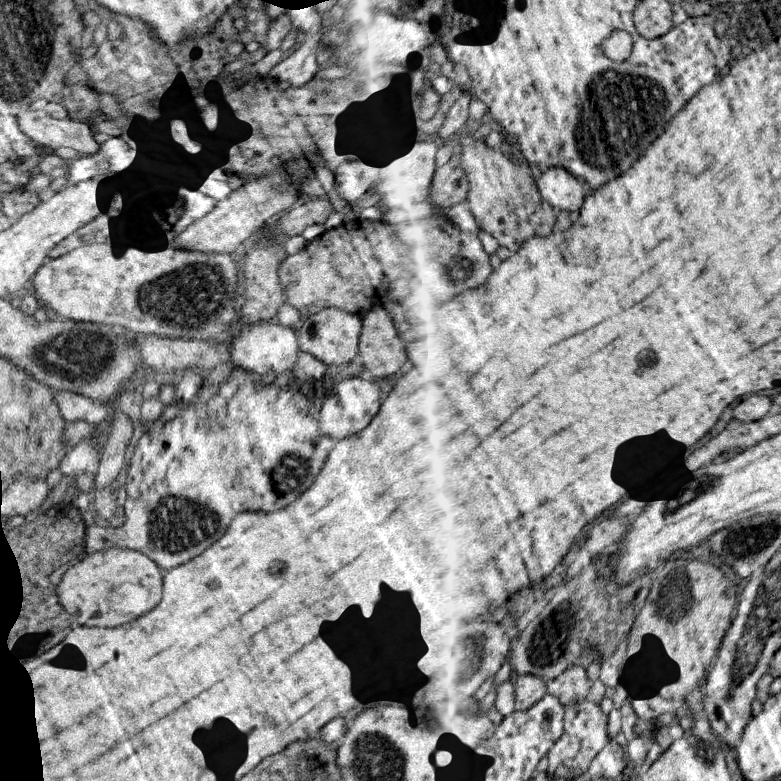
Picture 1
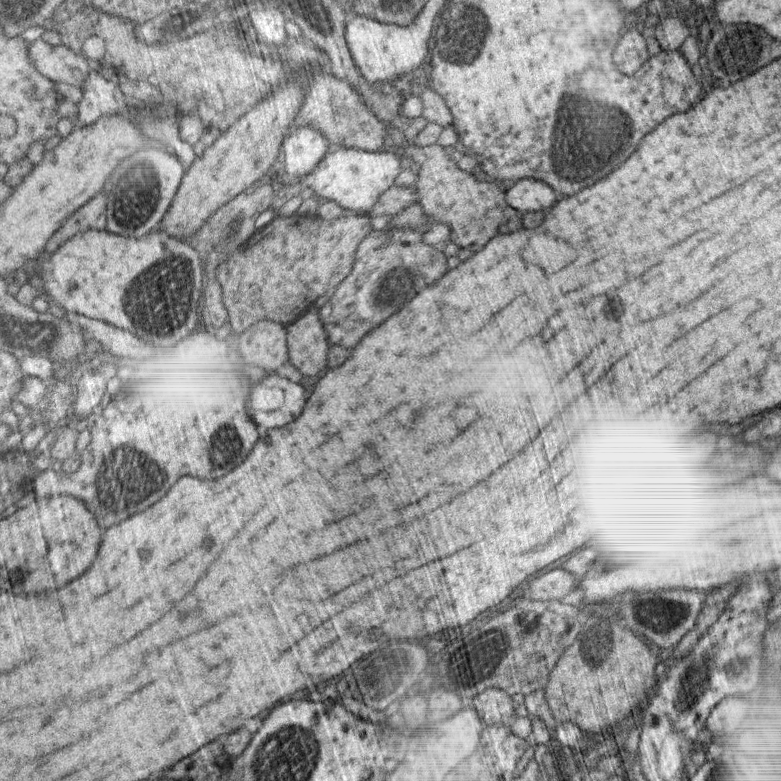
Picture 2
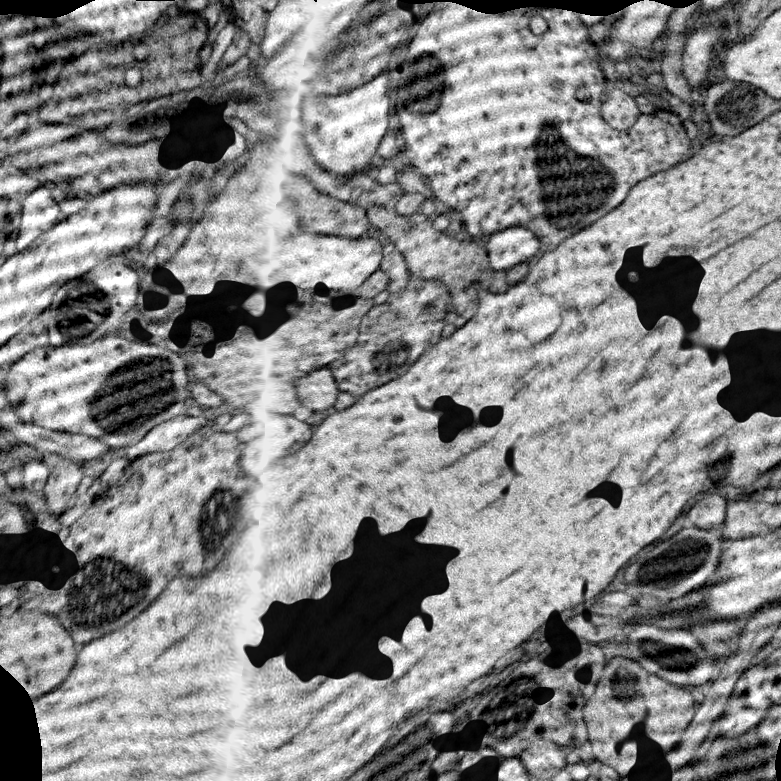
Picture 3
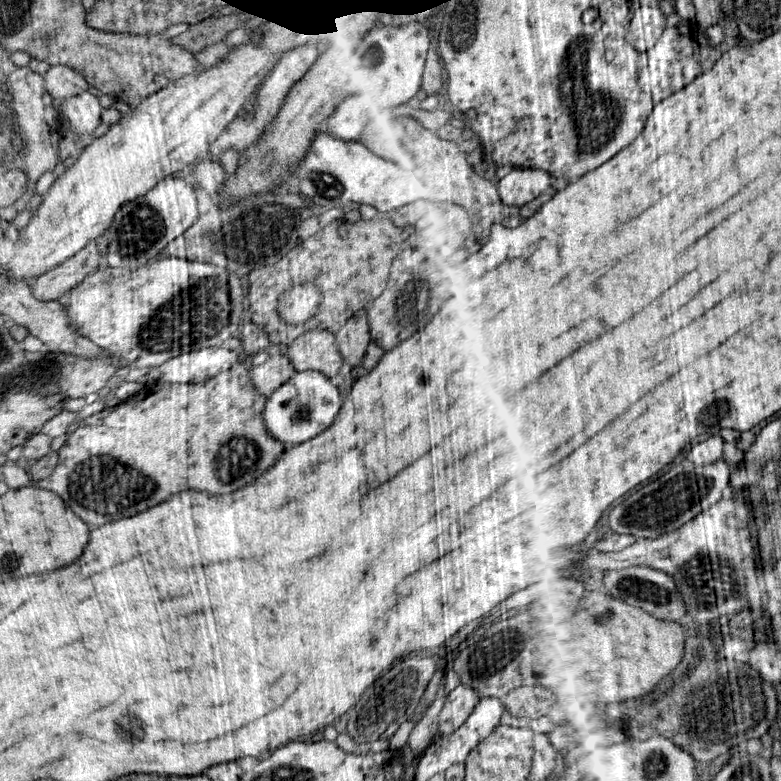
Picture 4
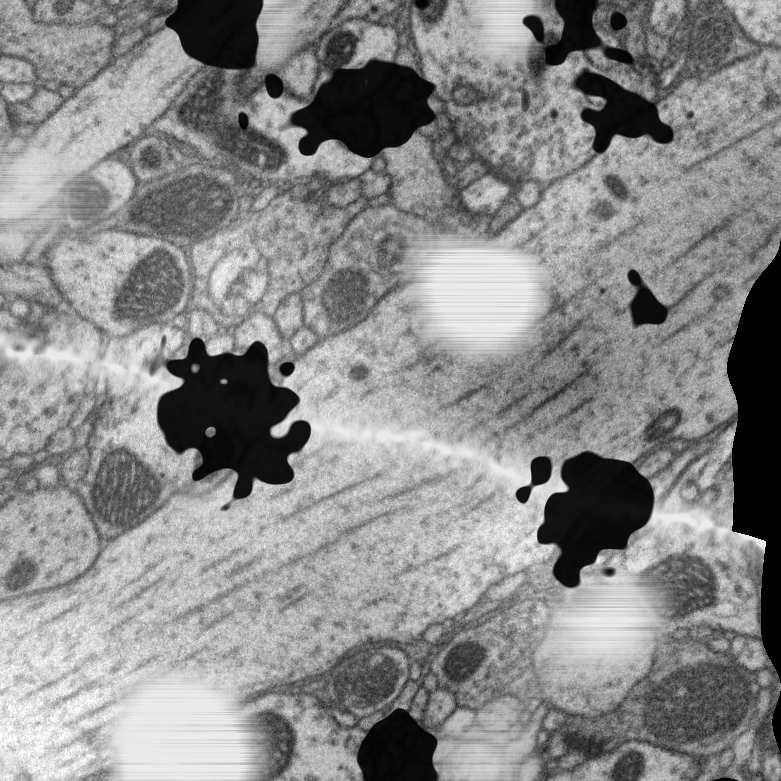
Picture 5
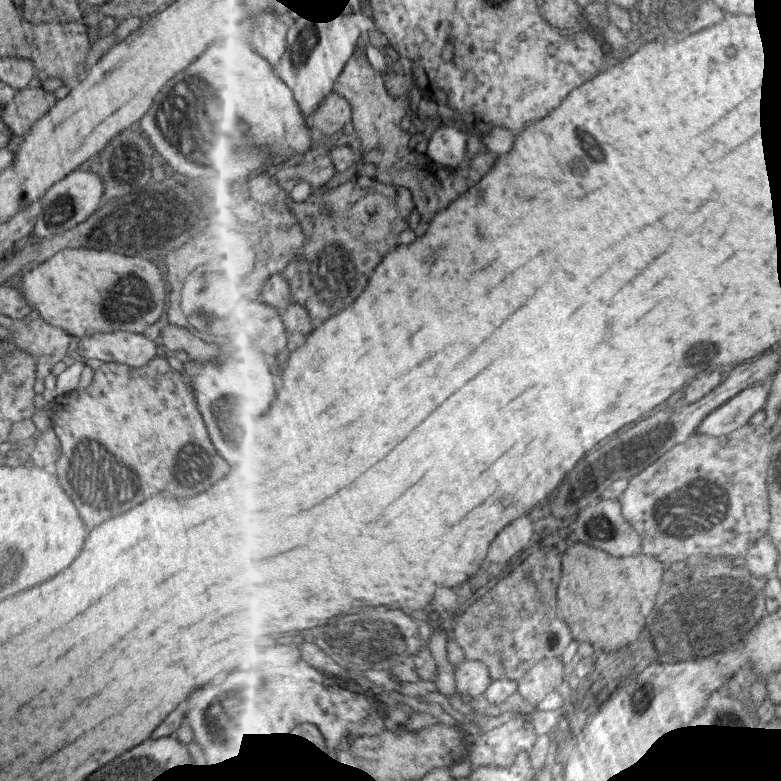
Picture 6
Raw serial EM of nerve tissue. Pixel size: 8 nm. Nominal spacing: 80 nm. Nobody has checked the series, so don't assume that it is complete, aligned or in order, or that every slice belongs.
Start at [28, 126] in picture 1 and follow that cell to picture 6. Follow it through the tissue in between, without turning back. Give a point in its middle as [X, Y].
[19, 72]

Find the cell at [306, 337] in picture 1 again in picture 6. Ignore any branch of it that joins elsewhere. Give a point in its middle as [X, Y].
[263, 323]

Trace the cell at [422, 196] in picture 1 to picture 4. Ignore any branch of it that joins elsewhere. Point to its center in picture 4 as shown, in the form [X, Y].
[337, 172]

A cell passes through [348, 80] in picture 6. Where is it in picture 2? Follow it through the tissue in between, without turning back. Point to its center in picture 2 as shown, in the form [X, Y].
[476, 208]

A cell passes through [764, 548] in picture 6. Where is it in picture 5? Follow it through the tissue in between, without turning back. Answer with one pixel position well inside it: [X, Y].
[749, 652]

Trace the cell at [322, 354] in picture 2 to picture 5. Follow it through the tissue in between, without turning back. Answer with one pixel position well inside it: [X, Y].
[290, 316]

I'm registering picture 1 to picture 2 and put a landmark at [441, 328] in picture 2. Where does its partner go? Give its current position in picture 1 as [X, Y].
[492, 318]

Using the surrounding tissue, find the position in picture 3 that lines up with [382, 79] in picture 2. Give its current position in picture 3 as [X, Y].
[344, 156]

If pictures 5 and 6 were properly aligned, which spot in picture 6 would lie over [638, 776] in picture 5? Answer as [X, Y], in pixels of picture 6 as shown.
[655, 701]

